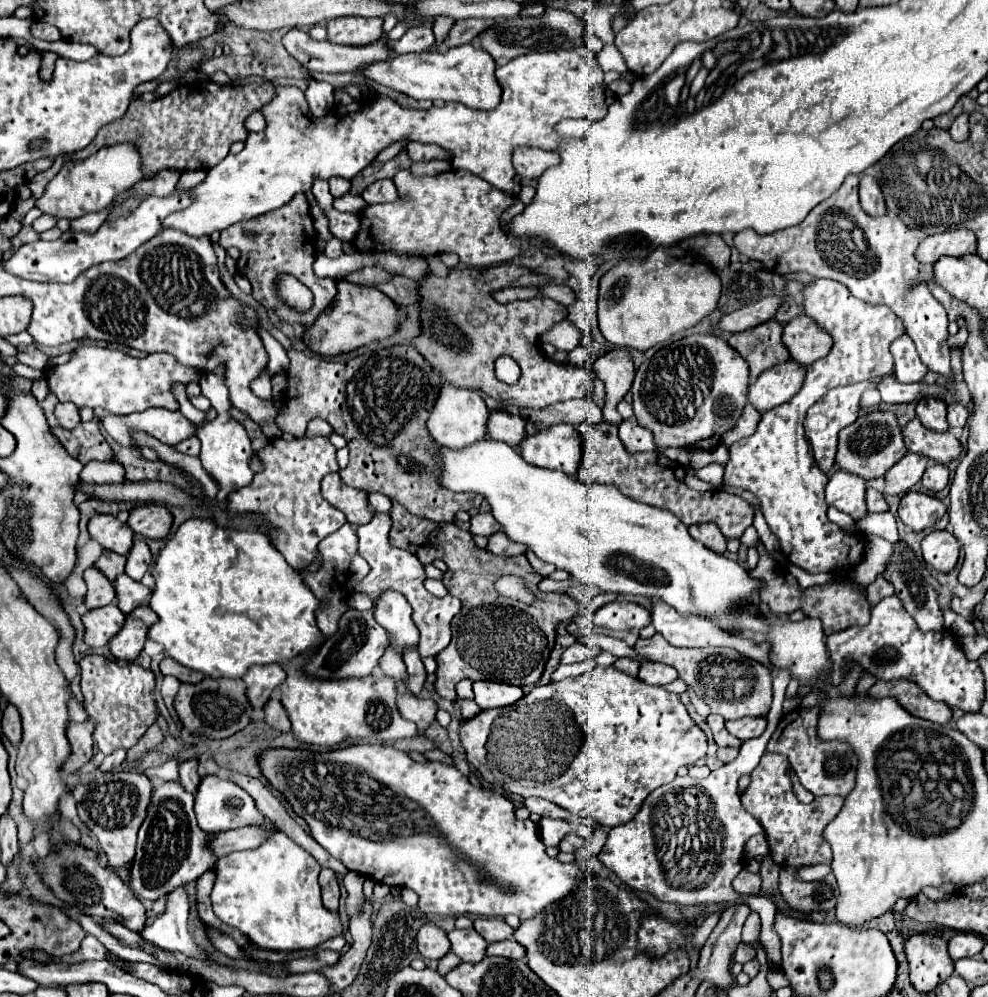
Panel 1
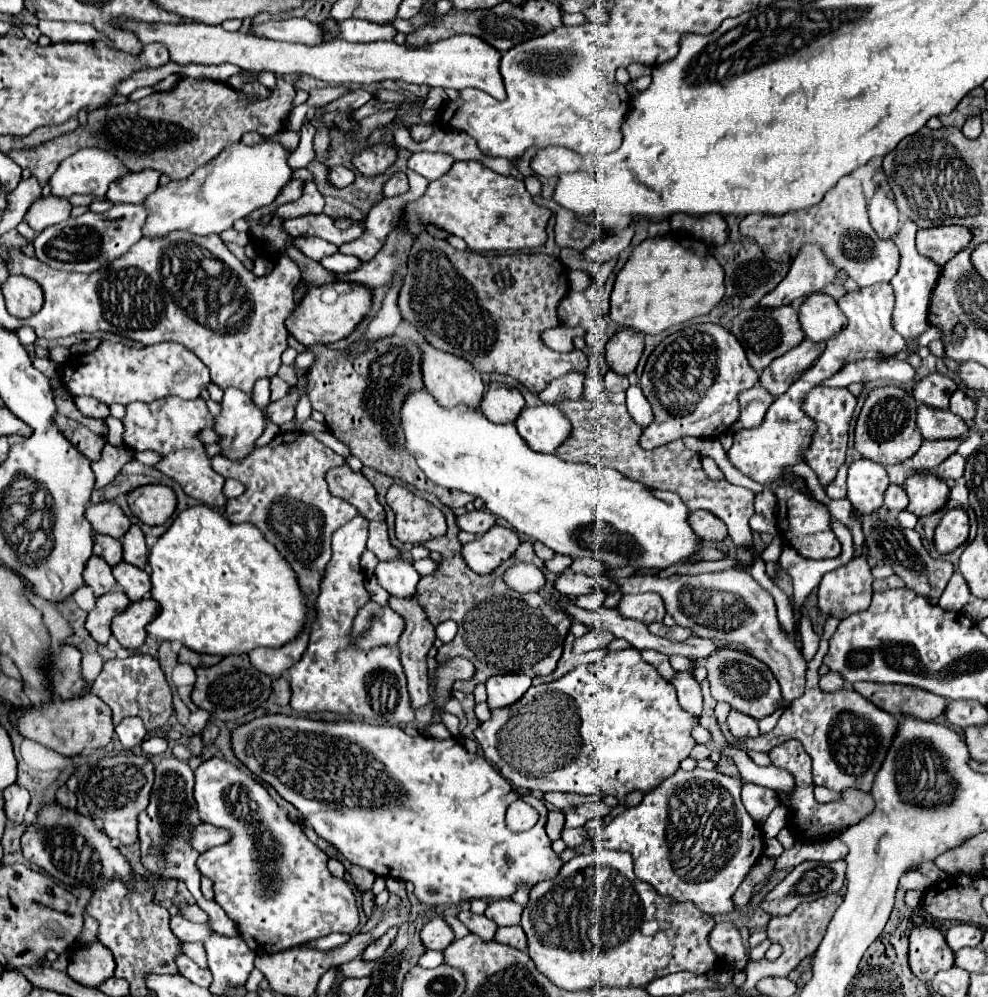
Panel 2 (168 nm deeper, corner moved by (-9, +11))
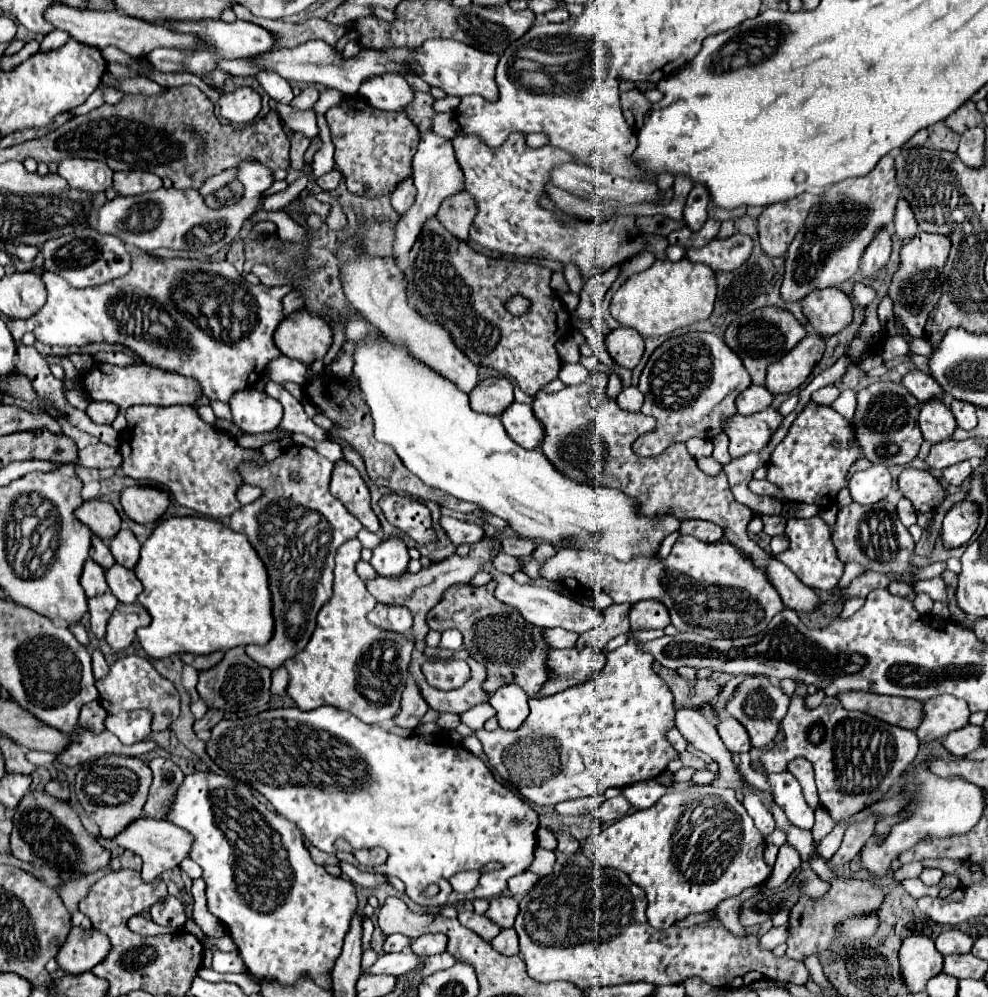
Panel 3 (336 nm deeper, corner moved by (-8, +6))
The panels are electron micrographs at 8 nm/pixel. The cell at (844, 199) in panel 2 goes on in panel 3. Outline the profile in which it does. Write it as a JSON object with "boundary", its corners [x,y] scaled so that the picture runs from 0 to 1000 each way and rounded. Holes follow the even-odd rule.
{"boundary":[[[812,194],[812,198],[806,198],[804,202],[777,206],[767,218],[767,240],[771,252],[779,258],[796,258],[798,246],[814,228],[816,216],[830,202],[832,196]]]}

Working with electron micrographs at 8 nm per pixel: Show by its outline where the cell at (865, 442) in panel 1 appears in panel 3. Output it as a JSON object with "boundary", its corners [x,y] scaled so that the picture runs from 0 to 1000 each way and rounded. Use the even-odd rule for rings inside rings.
{"boundary":[[[883,384],[868,394],[868,408],[864,416],[866,440],[874,452],[874,458],[891,466],[915,466],[921,464],[933,446],[933,434],[929,430],[931,404],[909,384]]]}

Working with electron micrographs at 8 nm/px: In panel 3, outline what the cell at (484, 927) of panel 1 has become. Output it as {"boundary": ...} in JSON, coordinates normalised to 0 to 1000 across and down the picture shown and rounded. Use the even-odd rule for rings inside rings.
{"boundary":[[[506,898],[496,904],[496,910],[492,914],[492,920],[500,924],[504,930],[518,930],[520,922],[524,918],[524,904],[516,898]]]}

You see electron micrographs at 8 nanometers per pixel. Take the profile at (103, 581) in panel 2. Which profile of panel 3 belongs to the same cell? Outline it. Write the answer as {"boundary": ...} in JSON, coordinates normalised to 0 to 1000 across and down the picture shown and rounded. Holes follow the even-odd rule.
{"boundary":[[[87,563],[85,567],[85,575],[83,575],[83,581],[81,581],[81,587],[85,589],[87,597],[89,599],[97,599],[97,597],[105,597],[109,593],[109,585],[107,585],[107,579],[105,579],[105,571],[97,565],[97,563]]]}

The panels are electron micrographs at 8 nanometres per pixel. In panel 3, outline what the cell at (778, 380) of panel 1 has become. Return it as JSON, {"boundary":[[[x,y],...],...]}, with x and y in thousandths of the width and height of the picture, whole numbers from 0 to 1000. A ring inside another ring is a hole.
{"boundary":[[[816,336],[800,354],[779,366],[775,374],[775,390],[781,396],[798,396],[806,392],[832,360],[836,344],[828,336]]]}

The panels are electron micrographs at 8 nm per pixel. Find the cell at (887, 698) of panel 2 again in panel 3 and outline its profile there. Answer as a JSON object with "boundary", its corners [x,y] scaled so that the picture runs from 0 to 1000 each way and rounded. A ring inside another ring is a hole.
{"boundary":[[[856,693],[856,695],[850,695],[848,701],[856,711],[881,715],[883,719],[889,719],[901,727],[909,727],[915,731],[929,731],[929,727],[935,721],[933,705],[925,701],[885,697],[885,695],[872,695],[872,693]]]}

